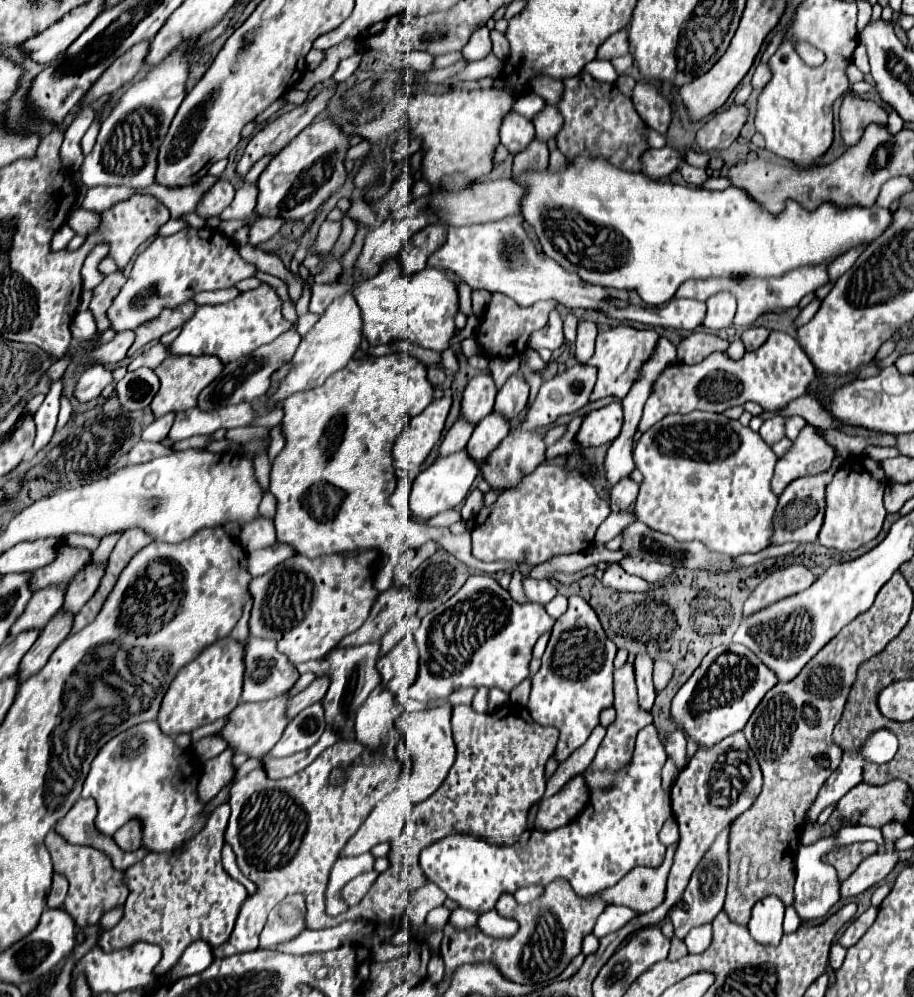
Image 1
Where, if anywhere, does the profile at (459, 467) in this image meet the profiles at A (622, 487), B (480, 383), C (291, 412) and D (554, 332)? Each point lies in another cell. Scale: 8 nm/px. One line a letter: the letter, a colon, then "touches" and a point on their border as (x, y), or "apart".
A: apart
B: apart
C: touches (418, 520)
D: apart

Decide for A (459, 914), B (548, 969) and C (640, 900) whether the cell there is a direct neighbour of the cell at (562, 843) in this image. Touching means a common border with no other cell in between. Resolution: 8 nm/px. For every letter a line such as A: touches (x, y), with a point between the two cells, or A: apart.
A: touches (469, 909)
B: touches (570, 886)
C: touches (632, 869)

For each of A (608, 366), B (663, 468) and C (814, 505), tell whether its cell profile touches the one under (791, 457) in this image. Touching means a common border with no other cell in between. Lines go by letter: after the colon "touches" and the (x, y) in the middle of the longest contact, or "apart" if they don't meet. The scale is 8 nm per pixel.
A: apart
B: touches (771, 478)
C: touches (808, 475)

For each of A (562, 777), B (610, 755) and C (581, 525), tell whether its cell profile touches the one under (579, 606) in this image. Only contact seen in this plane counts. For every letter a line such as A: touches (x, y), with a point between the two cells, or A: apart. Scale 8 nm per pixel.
A: touches (581, 744)
B: touches (613, 686)
C: apart

